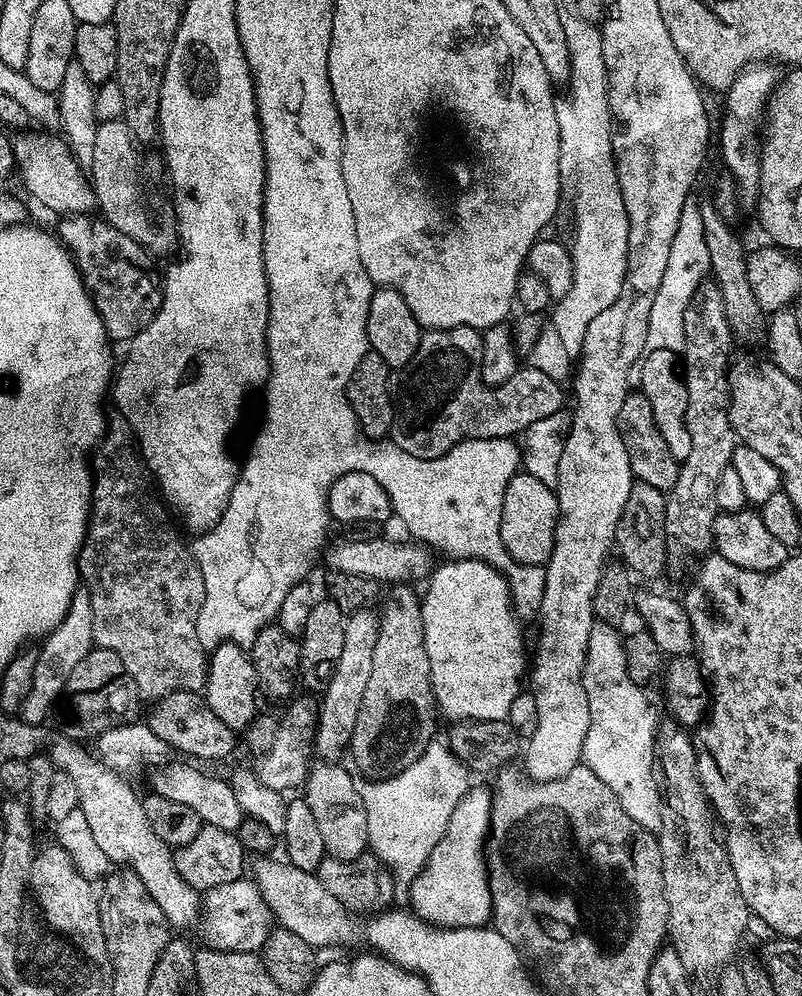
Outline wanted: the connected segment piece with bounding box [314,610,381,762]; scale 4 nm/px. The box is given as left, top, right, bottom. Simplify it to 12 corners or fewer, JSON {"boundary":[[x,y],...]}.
{"boundary":[[381,617],[344,621],[344,649],[322,689],[314,752],[352,742]]}

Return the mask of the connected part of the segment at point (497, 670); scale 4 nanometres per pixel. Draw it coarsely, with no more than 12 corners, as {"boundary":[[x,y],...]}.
{"boundary":[[480,560],[431,573],[432,699],[507,720],[526,676],[508,584]]}

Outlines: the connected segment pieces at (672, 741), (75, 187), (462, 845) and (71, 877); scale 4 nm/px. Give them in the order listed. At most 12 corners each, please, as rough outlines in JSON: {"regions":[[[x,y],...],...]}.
{"regions":[[[661,723],[658,839],[670,947],[731,961],[750,913],[696,773]],[[59,138],[13,141],[27,190],[60,216],[95,209],[91,181]],[[469,787],[412,880],[437,928],[492,919],[491,791]],[[57,844],[32,846],[40,900],[96,964],[99,895]]]}

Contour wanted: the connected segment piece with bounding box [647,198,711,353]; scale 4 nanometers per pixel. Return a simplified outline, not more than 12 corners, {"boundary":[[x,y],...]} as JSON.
{"boundary":[[699,203],[679,234],[651,308],[647,345],[679,353],[686,306],[707,279]]}

